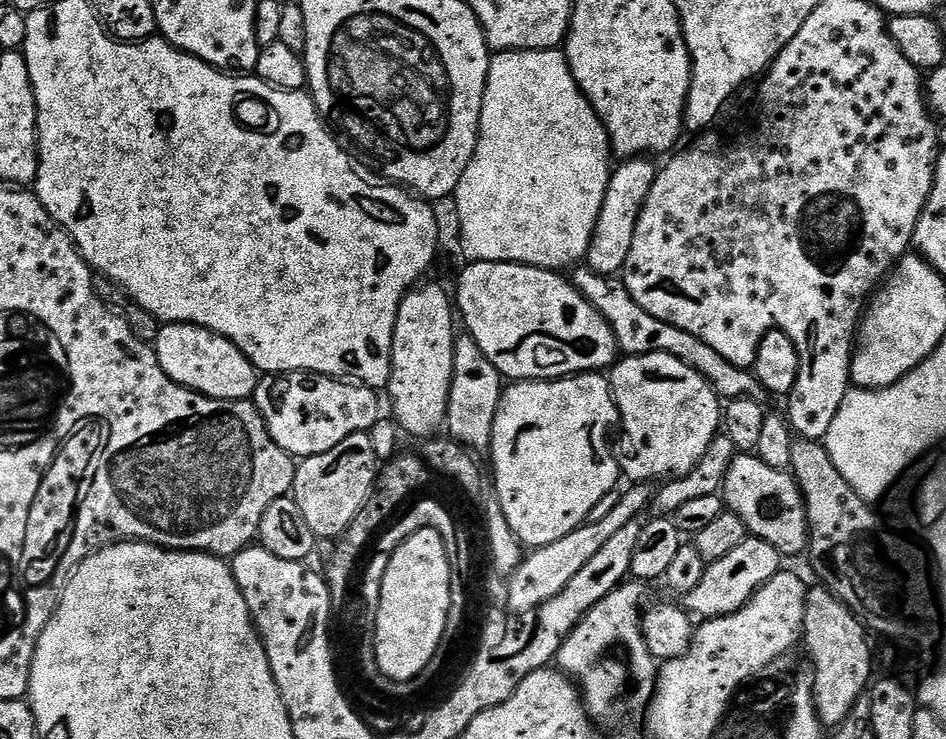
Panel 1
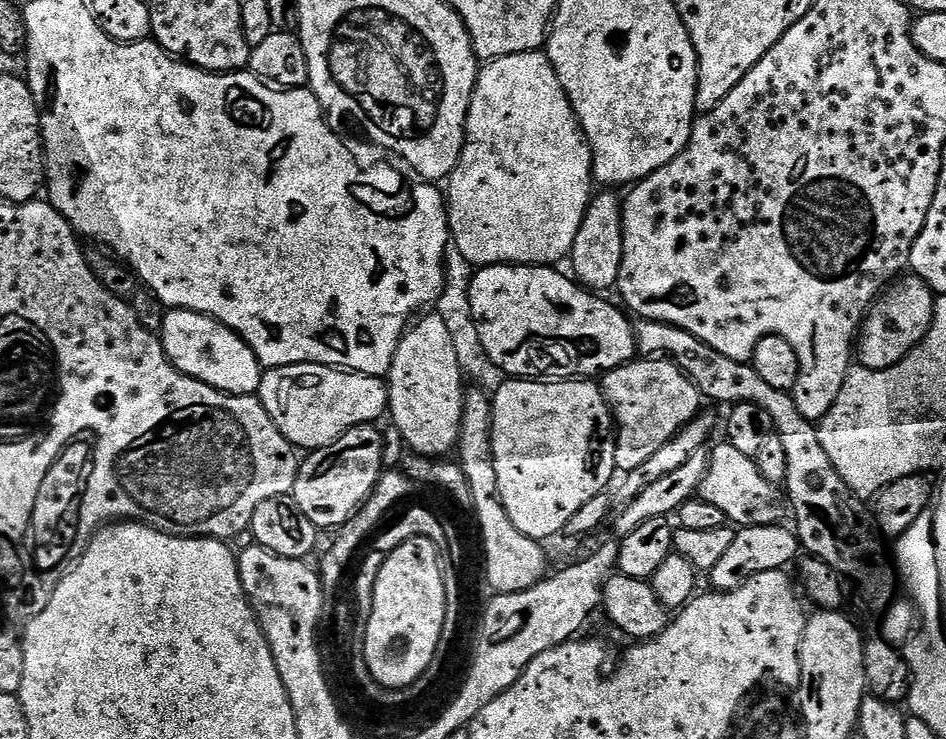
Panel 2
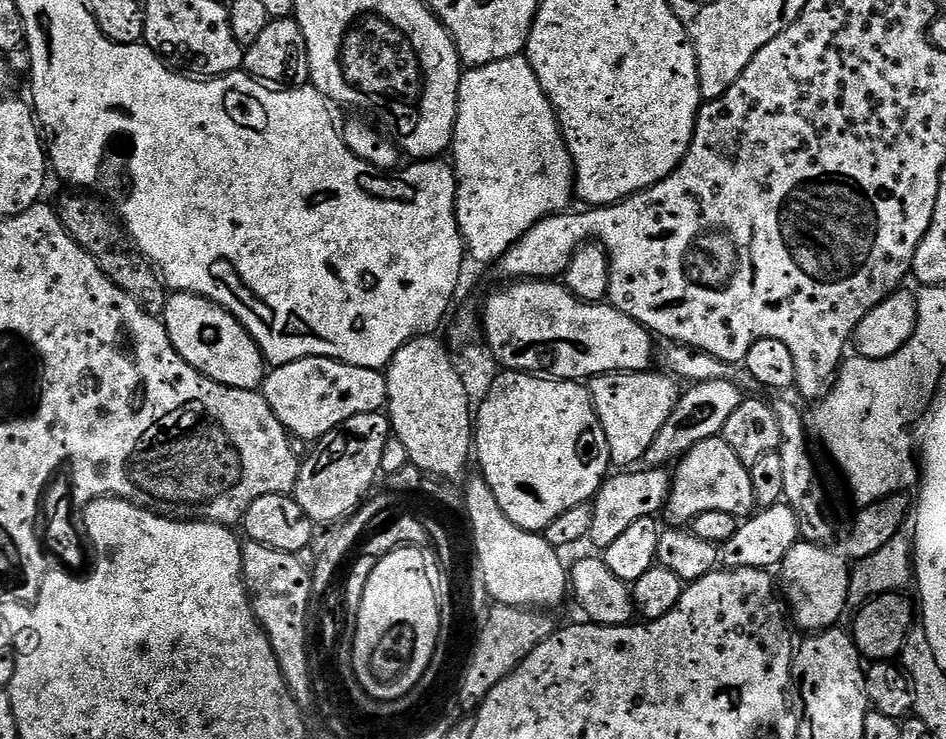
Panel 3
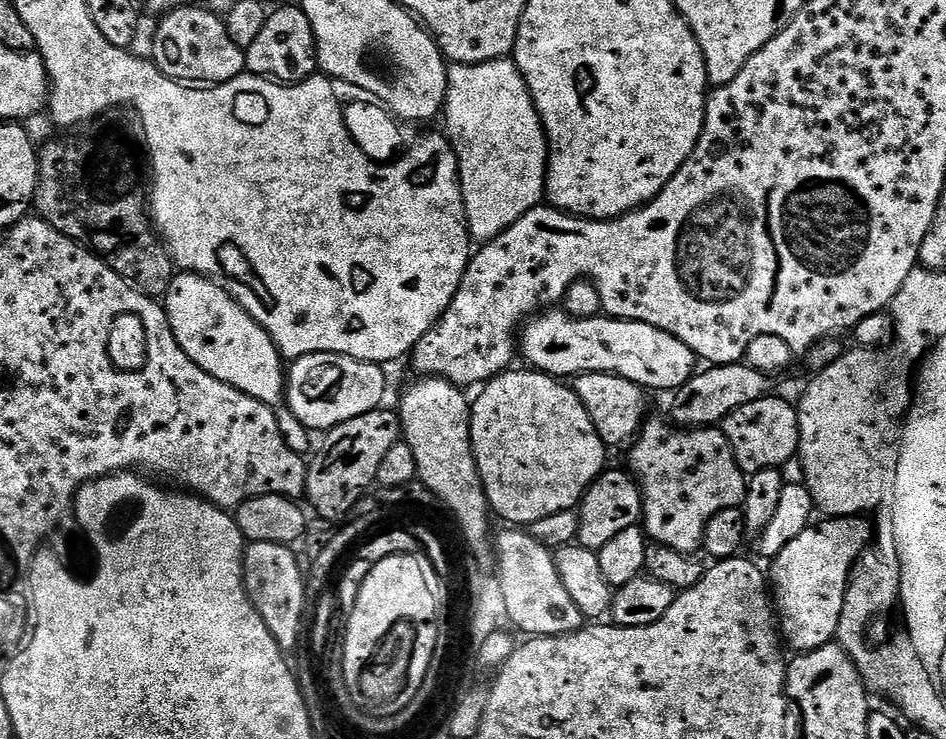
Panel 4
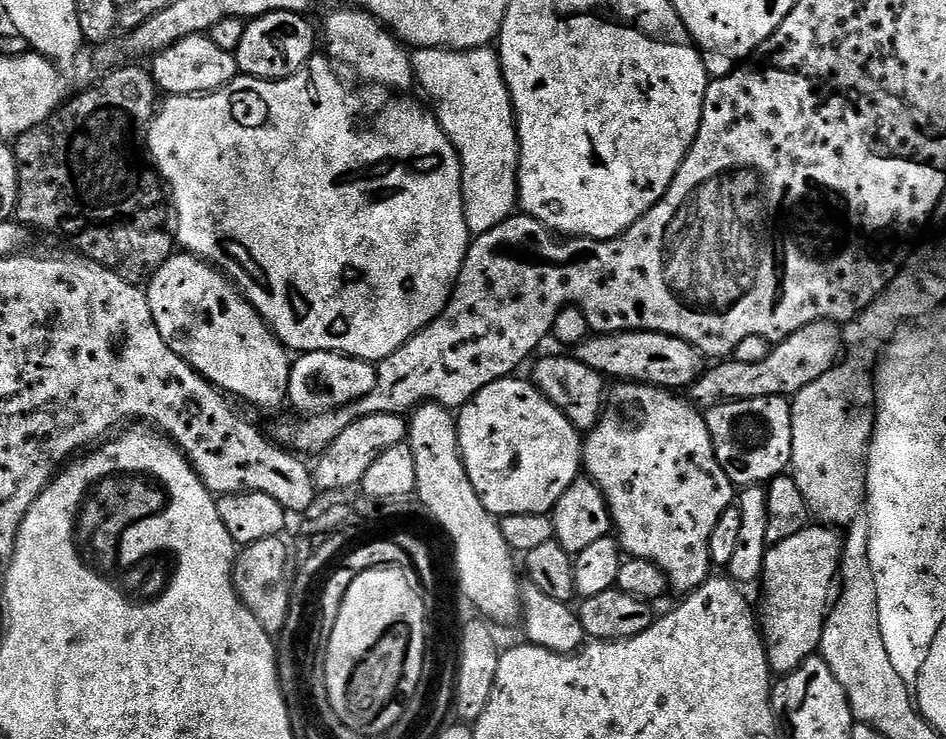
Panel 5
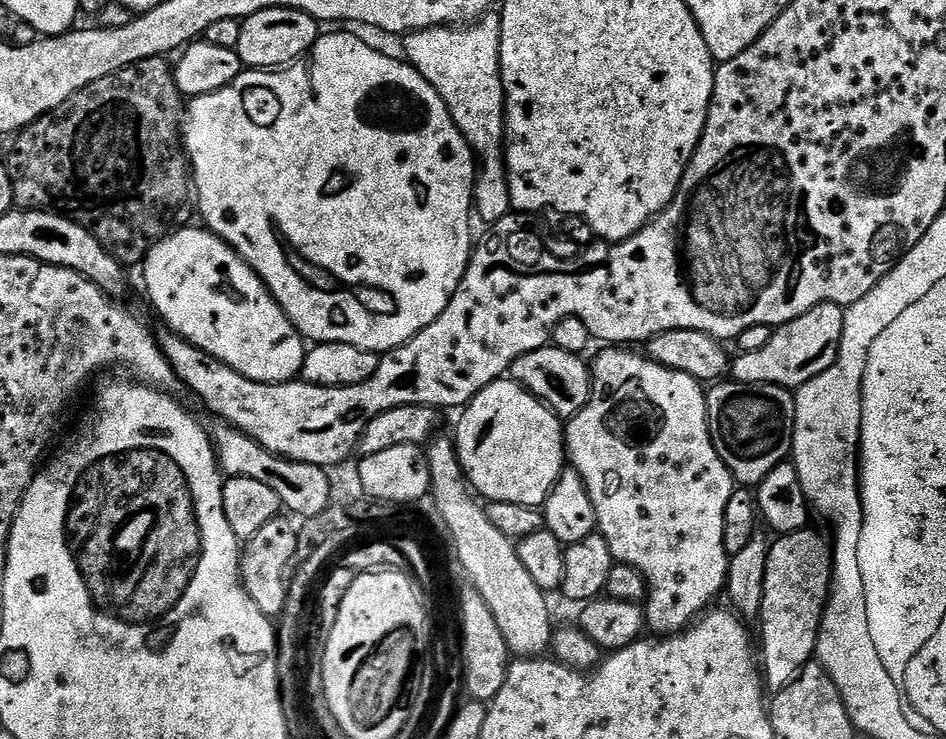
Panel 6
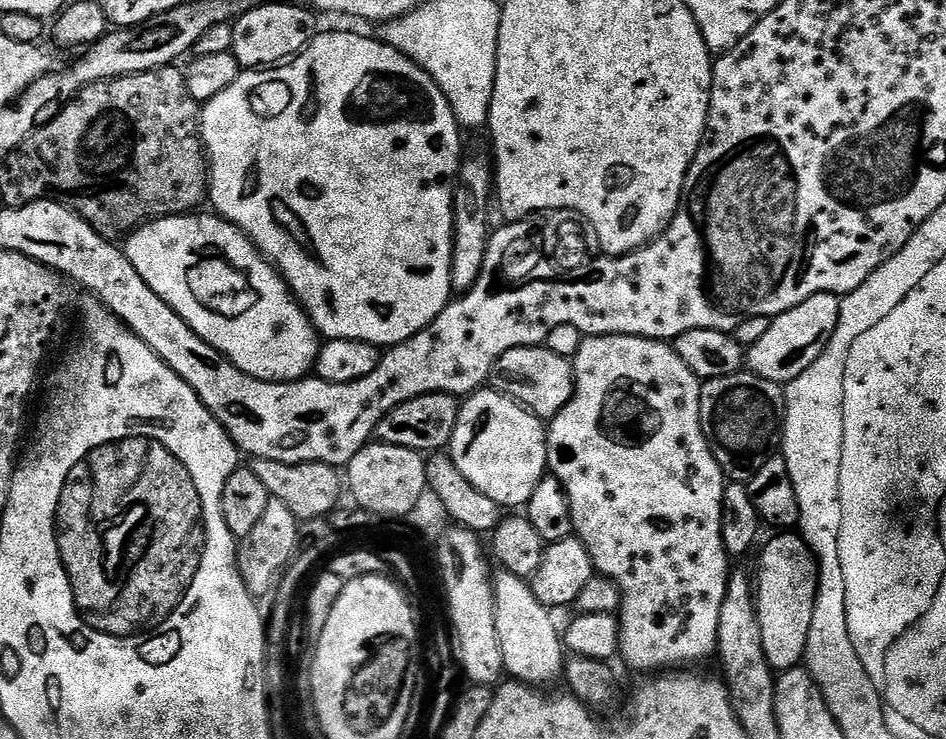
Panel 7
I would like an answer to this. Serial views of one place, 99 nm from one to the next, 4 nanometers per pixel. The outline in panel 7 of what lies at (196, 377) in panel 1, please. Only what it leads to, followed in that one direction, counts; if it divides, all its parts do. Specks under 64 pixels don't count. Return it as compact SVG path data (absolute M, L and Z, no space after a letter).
M200 214L162 216L141 224L135 232L127 237L126 243L123 245L123 250L130 258L134 270L138 270L138 274L142 274L146 286L150 286L150 290L154 290L154 294L158 294L158 298L162 298L162 302L170 305L187 322L190 330L194 330L194 334L198 334L210 346L214 346L214 350L218 350L231 364L238 366L238 370L242 370L259 380L283 382L286 380L305 379L313 371L322 344L318 339L316 329L312 326L312 321L309 320L307 314L305 314L303 308L301 308L299 302L293 296L291 288L288 287L283 276L269 263L264 253L249 240L248 235L241 228L234 227L230 221L224 220L215 214L209 214L209 216L196 215Z

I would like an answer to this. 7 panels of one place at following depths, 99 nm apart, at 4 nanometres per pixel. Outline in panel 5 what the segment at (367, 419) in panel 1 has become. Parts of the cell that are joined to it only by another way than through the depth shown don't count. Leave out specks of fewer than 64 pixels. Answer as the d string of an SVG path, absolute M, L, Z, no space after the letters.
M306 352L292 360L288 383L288 400L296 403L302 414L332 412L356 400L366 398L376 385L377 365L371 360L359 360L342 352Z

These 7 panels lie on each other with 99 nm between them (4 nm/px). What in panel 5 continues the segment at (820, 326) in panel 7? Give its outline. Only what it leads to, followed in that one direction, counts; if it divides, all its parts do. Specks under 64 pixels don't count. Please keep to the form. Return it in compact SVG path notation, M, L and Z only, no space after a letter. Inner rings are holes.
M815 320L802 330L783 337L762 362L738 362L724 358L701 372L700 377L690 386L690 399L701 409L713 408L724 400L745 400L763 396L787 396L801 392L814 378L822 378L826 370L838 363L844 348L844 334L841 325L834 320ZM780 344L780 345L779 345ZM712 368L712 369L711 369ZM692 392L692 393L691 393Z

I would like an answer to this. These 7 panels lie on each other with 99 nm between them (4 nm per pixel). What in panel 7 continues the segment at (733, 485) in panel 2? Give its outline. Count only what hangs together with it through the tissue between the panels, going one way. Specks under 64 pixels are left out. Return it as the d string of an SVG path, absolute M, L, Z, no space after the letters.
M585 336L578 354L572 360L572 372L576 375L576 389L570 402L554 419L547 421L548 472L558 478L566 490L572 511L572 531L581 540L592 559L593 569L599 575L613 580L620 591L620 650L619 659L625 660L636 672L660 674L665 670L688 670L692 664L713 659L717 651L718 614L722 614L722 598L726 598L730 575L730 557L724 549L722 538L722 502L726 477L714 458L712 445L702 430L700 421L700 377L693 374L690 366L682 362L671 343L651 340L641 336Z

